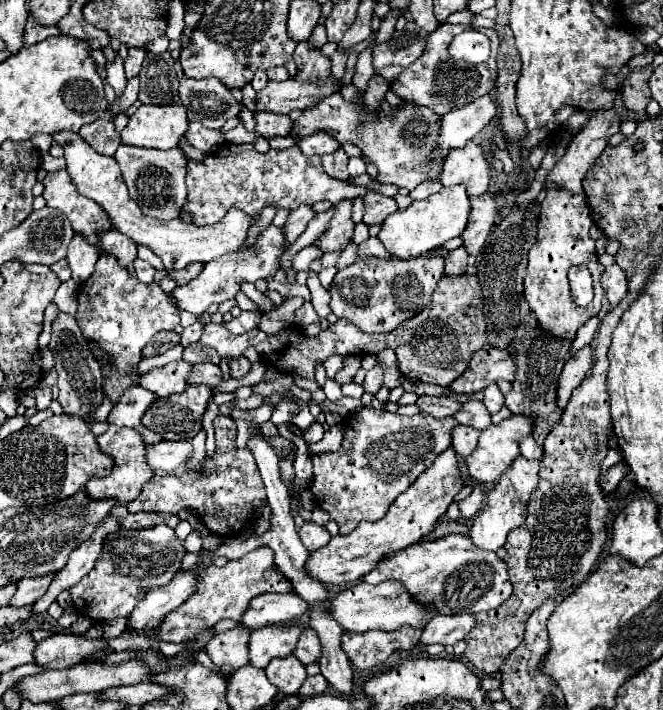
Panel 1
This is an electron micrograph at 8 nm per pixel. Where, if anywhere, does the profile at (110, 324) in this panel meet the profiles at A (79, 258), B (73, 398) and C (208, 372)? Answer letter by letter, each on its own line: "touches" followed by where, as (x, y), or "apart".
A: touches (93, 271)
B: touches (79, 329)
C: apart

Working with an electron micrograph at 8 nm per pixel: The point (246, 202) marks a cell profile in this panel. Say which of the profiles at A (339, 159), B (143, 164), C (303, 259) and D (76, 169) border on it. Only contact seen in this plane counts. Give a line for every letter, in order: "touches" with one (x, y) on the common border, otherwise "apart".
A: touches (327, 172)
B: touches (185, 185)
C: apart
D: touches (225, 215)

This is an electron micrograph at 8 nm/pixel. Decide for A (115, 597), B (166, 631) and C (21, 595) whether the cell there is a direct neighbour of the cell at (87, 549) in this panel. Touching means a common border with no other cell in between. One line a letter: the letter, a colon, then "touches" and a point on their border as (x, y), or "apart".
A: touches (97, 558)
B: apart
C: touches (47, 588)

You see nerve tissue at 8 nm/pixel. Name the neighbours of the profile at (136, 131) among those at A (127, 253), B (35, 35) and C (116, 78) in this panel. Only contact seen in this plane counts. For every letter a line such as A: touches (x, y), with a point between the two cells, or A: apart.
A: apart
B: apart
C: apart

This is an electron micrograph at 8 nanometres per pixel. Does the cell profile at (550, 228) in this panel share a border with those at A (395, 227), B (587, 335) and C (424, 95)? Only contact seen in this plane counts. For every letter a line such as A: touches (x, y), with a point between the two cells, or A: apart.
A: apart
B: touches (583, 324)
C: apart

